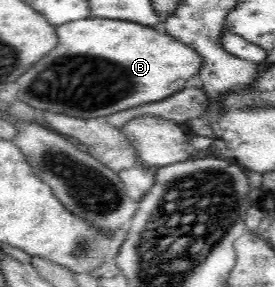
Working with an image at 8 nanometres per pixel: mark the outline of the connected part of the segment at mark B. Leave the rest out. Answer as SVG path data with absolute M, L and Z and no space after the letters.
M90 17L61 24L55 27L55 33L58 40L56 48L37 60L17 80L20 90L17 100L58 115L88 120L115 112L128 112L128 108L134 109L134 106L146 102L160 102L196 82L197 69L201 65L201 56L197 52L173 39L167 32L143 24Z

